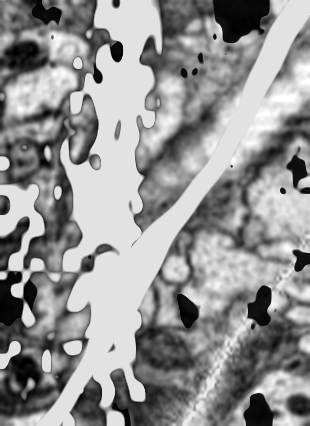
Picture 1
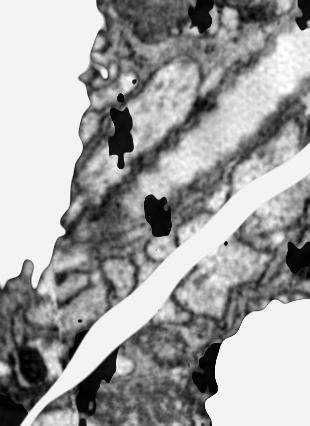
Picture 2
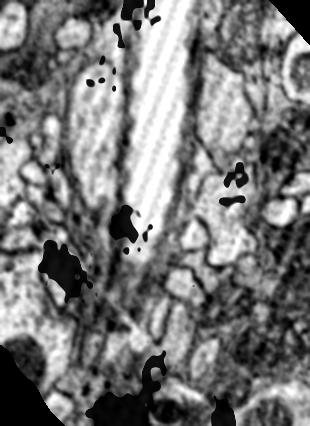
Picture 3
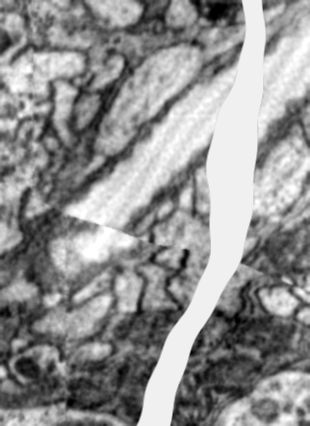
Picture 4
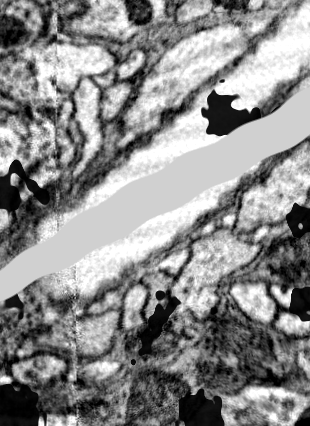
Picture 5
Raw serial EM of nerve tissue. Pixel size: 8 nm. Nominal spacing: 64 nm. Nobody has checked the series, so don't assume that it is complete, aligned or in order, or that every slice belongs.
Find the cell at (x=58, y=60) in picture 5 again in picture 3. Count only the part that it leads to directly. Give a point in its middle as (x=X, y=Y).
(x=1, y=185)

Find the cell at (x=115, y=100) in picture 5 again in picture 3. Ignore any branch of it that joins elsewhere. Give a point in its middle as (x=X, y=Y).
(x=62, y=192)

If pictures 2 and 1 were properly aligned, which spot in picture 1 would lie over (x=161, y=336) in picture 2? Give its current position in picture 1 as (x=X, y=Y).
(x=161, y=339)

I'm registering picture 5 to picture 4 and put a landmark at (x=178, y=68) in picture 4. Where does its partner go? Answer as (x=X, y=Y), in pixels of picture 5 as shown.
(x=198, y=60)

